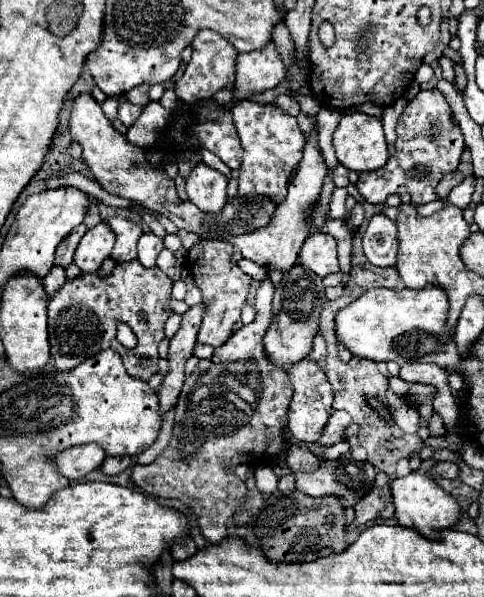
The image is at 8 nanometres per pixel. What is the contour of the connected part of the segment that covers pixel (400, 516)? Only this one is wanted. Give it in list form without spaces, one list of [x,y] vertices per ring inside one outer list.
[[[410,472],[404,478],[396,478],[390,482],[392,498],[396,506],[396,520],[400,526],[410,526],[412,530],[420,532],[424,538],[440,538],[442,530],[452,528],[460,522],[462,508],[452,494],[442,490],[430,476],[422,472]]]

